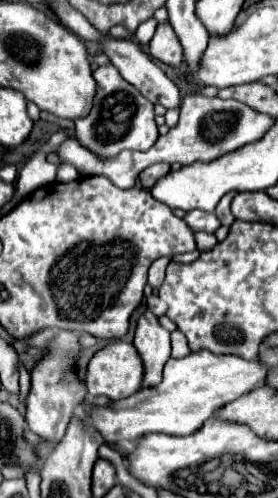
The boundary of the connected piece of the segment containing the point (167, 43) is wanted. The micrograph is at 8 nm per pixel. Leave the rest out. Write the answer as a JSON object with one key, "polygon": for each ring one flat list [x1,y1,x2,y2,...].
{"polygon":[[160,22,154,38,150,40,150,54,158,60,162,60,164,64,170,64,174,68,180,66,182,62,182,44,178,42,176,32,172,30,172,26,168,22]]}

